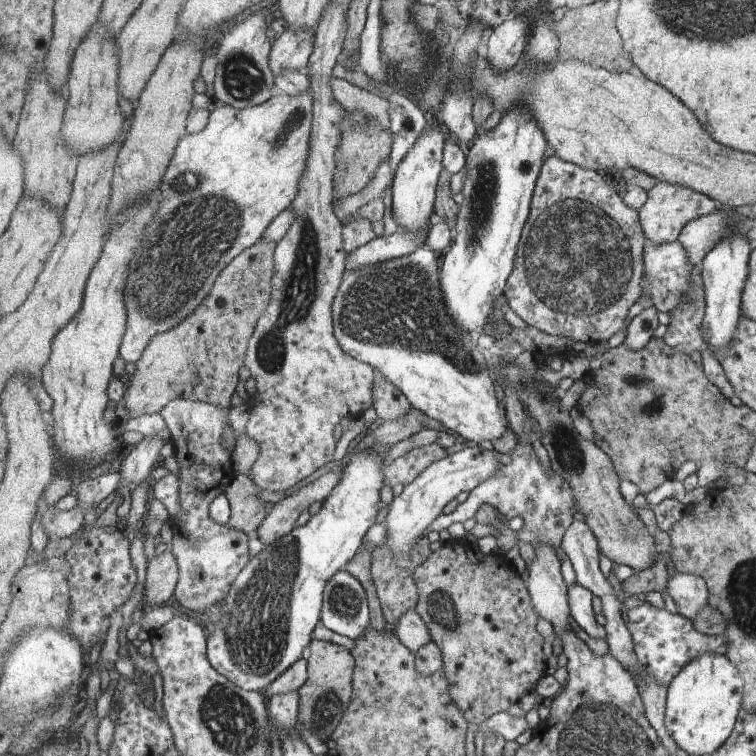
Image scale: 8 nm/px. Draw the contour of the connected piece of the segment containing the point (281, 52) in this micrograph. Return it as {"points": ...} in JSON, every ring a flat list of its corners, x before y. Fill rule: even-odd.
{"points":[[287,29,274,42,270,65,274,76,290,70,307,73,310,58,316,45,317,30]]}

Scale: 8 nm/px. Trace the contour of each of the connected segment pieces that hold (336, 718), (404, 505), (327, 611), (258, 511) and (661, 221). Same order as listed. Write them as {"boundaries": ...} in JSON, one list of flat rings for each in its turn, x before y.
{"boundaries":[[[313,639,310,642,308,658,308,681,300,692,300,722,308,732,319,739,328,740,348,712,354,694,354,674,356,658,351,650,342,645]],[[466,445,462,451,435,461,425,469,411,484,404,487,402,493,388,505,388,513,384,518,387,524,387,546,391,546,393,554,408,557,420,538,426,535,430,526,443,514,450,500,457,498,459,492,471,492,480,484,492,479,501,468,495,451,481,448,478,445]],[[346,568,329,581,320,615,322,626,353,641,370,627,370,604,365,587]],[[248,474,237,475,231,484,228,496,231,505,231,518,228,525,235,530,241,530,245,534,257,532,270,512,267,512,267,504,256,496,259,488,256,482]],[[660,181,650,191,647,192,647,200,640,212,640,221,646,237,654,243,673,242,680,237,681,231,692,220,697,219,719,210,721,204,709,195,697,192,692,188]]]}

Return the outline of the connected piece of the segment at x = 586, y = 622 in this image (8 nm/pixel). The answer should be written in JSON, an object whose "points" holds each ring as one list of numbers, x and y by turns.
{"points":[[578,583,577,586,569,588,568,595,572,617,579,624,578,627,593,638,605,639,608,635,606,628,597,622,595,612,593,612,594,592]]}

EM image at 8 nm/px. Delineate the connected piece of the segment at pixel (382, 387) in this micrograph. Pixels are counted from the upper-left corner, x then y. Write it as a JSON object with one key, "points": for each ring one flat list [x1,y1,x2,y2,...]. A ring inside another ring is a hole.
{"points":[[379,369,375,370,375,389,372,395,377,416,384,420,397,420,412,408,410,400]]}

